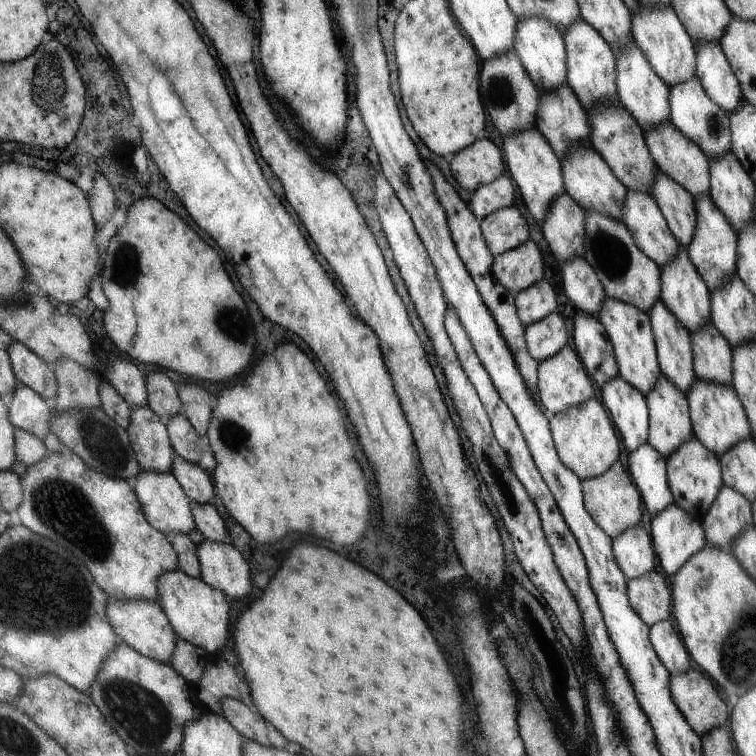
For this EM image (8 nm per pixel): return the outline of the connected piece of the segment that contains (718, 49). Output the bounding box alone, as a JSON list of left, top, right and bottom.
[695,42,744,114]

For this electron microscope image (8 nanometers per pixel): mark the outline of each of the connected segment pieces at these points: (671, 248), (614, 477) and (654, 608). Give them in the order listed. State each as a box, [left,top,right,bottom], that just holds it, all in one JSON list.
[[622,188,681,266],[581,459,644,539],[629,569,673,628]]

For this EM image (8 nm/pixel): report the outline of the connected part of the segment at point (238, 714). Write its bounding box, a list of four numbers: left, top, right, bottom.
[222,697,270,747]

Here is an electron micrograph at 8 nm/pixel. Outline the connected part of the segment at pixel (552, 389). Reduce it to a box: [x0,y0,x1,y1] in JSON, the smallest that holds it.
[539,345,595,415]

